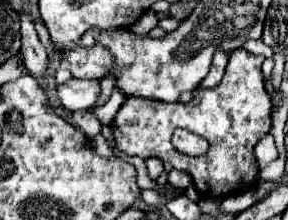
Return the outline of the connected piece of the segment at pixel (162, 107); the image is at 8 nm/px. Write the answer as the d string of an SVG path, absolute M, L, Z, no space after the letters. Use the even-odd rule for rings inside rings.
M244 48L230 52L222 82L216 88L196 90L194 98L188 104L126 98L112 124L114 140L116 132L120 130L116 148L126 156L138 156L142 160L156 156L162 162L170 162L176 170L188 172L194 178L194 184L200 190L202 198L228 196L242 184L254 186L258 168L252 150L256 142L270 132L272 124L272 100L264 88L264 74L260 68L262 62L264 56L250 54ZM176 128L186 128L194 134L204 136L210 142L210 152L196 158L176 152L170 144L170 136Z

